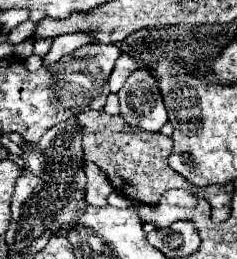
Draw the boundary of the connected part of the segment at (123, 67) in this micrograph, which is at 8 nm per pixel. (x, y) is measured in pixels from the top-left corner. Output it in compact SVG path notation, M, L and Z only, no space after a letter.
M121 55L121 57L117 59L117 63L115 63L115 69L113 69L111 77L109 77L109 89L111 89L111 93L117 93L119 87L123 87L123 81L127 81L127 77L129 77L133 71L137 71L137 69L139 69L137 63L131 61L129 55Z

